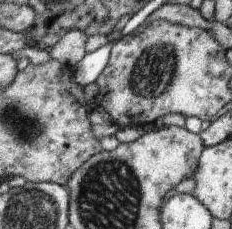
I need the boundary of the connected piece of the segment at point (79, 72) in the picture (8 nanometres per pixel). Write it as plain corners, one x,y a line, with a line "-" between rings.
108,41
100,48
85,54
85,59
72,67
75,79
83,87
94,87
101,73
105,71
112,53
114,43

